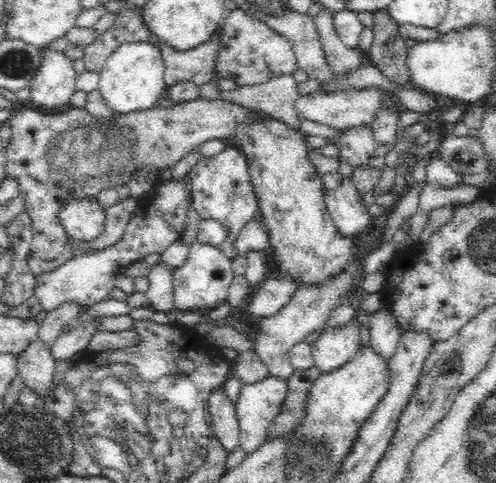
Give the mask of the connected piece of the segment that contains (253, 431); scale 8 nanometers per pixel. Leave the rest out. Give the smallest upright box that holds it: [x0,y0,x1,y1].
[235,376,287,454]

